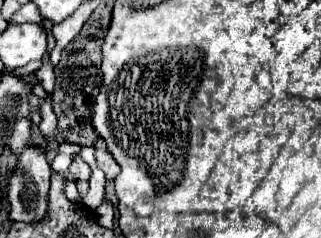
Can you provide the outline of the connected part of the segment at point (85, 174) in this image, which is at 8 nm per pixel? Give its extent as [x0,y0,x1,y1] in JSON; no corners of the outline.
[70,156,92,180]

